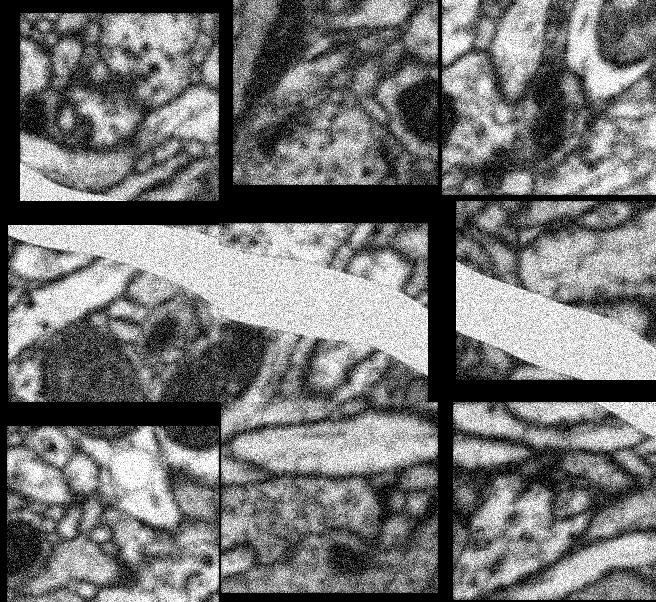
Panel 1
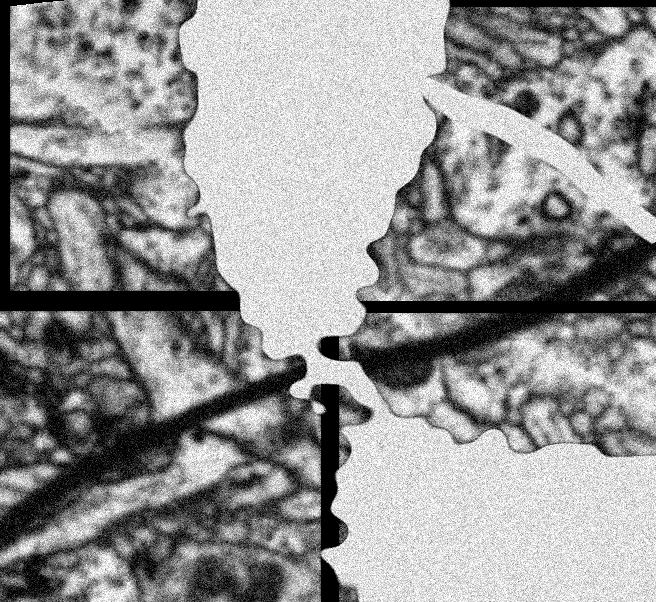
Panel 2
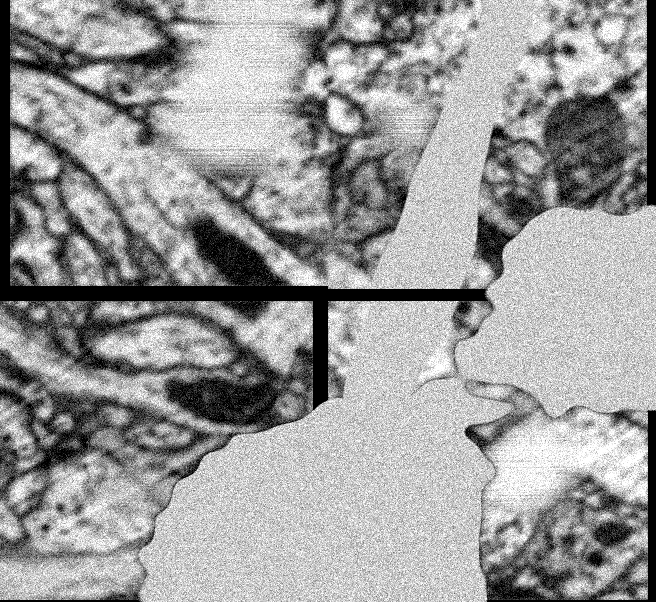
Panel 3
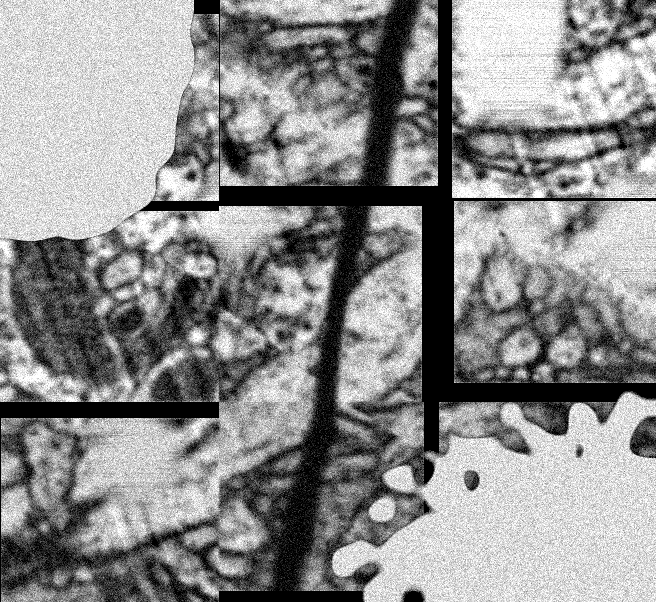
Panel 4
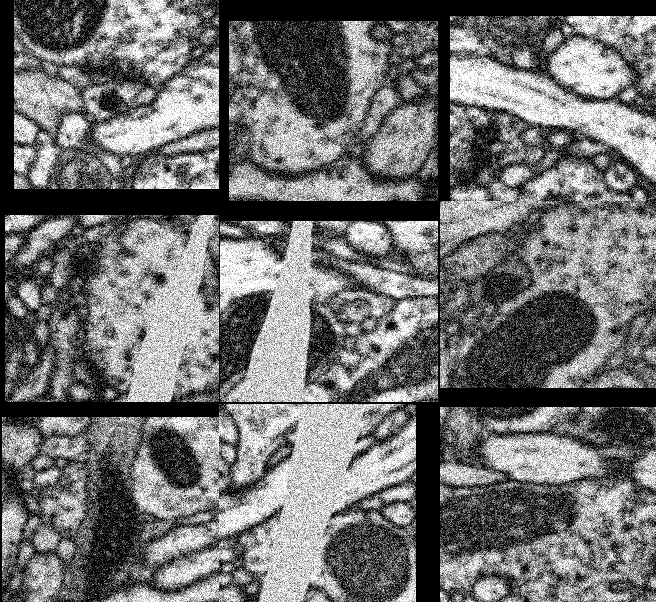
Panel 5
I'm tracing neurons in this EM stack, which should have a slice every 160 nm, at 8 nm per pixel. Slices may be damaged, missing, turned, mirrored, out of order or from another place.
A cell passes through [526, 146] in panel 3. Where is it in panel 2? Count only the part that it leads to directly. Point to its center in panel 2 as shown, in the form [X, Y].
[422, 280]

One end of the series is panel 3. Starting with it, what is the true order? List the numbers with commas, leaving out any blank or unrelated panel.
3, 4, 2, 1, 5

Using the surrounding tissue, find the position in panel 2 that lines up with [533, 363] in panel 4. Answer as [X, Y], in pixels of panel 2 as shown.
[53, 442]

